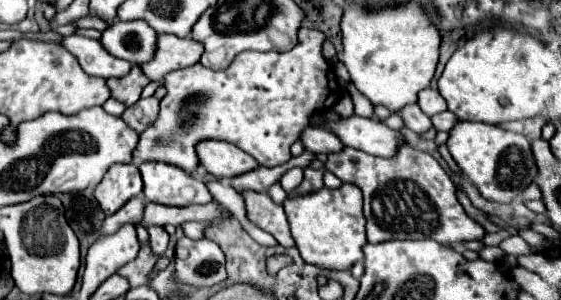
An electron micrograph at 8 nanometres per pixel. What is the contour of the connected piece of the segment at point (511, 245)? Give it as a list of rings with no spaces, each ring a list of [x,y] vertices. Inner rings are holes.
[[[513,235],[513,237],[507,237],[505,241],[501,241],[499,245],[505,253],[513,253],[513,255],[523,255],[523,253],[531,253],[531,247],[519,237],[519,235]]]

